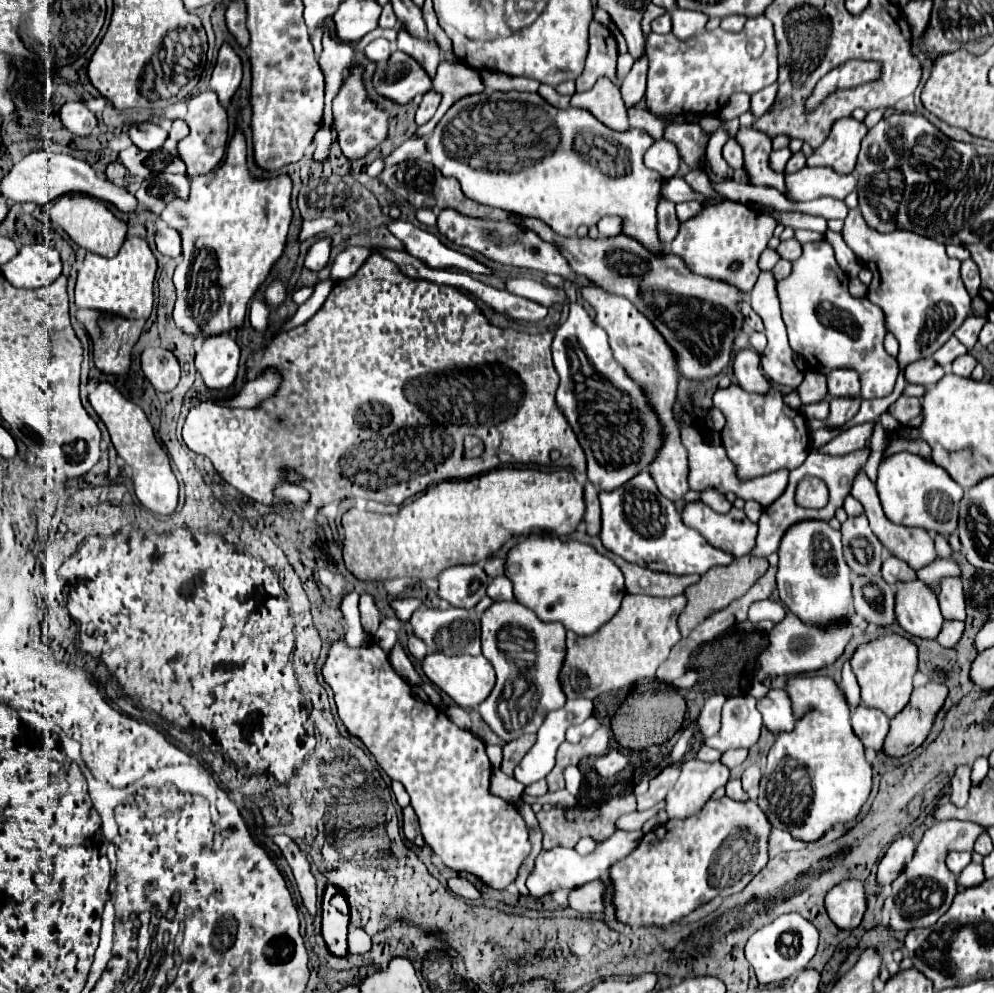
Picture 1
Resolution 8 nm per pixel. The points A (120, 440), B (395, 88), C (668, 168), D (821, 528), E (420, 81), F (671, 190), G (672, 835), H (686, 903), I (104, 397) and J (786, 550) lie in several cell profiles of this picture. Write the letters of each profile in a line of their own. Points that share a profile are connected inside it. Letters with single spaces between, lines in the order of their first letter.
A I
B E
C
D J
F
G H

